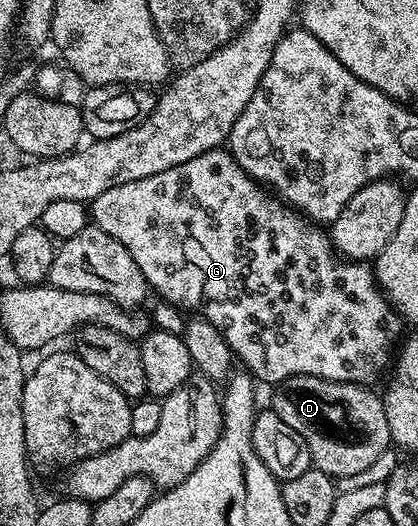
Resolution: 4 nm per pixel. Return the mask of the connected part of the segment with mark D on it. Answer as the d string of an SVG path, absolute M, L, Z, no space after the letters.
M293 376L283 380L273 389L274 404L272 410L308 442L310 463L324 474L332 477L357 474L367 470L385 451L392 448L388 418L384 414L382 396L374 393L373 387L353 384L347 380L325 380L319 376Z

